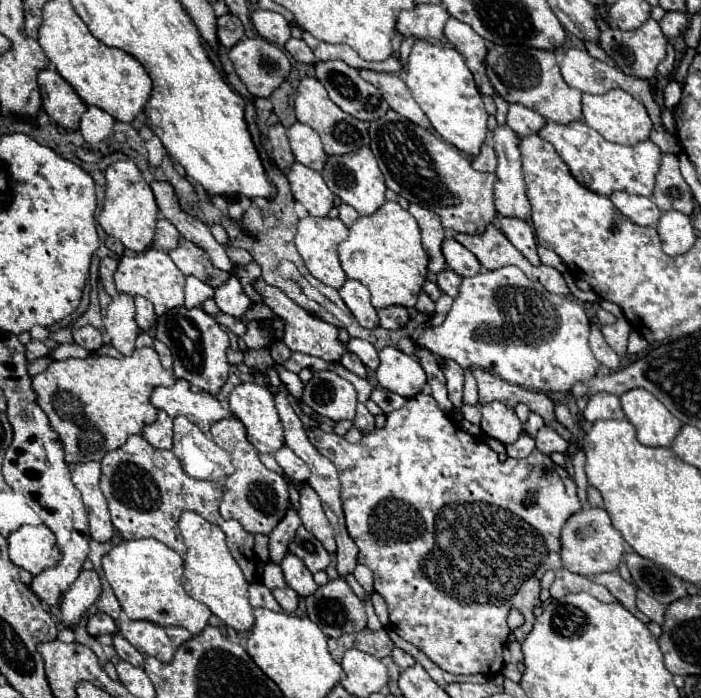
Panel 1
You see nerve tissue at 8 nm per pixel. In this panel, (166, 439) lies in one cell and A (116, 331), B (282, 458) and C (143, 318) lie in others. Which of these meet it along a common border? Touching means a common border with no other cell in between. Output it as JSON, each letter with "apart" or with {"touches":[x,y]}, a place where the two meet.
{"A":"apart","B":"apart","C":"apart"}

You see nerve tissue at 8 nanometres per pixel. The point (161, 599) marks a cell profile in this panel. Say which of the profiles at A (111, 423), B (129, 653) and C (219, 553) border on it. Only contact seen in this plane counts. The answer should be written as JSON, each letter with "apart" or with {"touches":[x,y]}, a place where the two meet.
{"A":"apart","B":"apart","C":{"touches":[188,593]}}

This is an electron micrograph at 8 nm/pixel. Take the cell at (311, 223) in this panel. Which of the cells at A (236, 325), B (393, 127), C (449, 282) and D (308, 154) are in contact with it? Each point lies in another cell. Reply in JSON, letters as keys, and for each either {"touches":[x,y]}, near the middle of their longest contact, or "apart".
{"A":"apart","B":"apart","C":"apart","D":"apart"}

